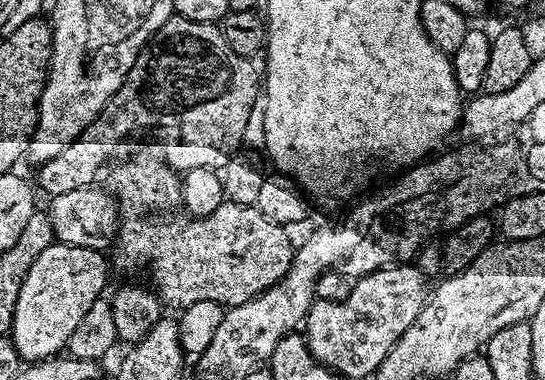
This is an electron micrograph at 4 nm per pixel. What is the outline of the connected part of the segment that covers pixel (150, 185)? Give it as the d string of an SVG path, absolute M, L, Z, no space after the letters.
M137 156L134 160L129 160L126 164L121 164L109 176L108 191L111 193L114 201L119 205L119 219L117 222L117 239L115 247L112 249L113 260L121 268L149 268L149 276L153 279L151 284L152 291L157 293L157 299L162 305L169 306L174 304L177 310L184 310L187 306L191 306L195 302L215 302L222 306L234 308L243 302L247 302L251 298L255 298L259 294L263 294L271 286L275 286L287 274L287 270L293 261L295 244L289 241L289 236L282 225L271 222L271 218L267 218L255 206L246 206L243 204L220 204L210 216L202 216L200 218L190 218L185 211L185 199L181 193L182 177L178 175L174 169L165 163L164 159L157 158L152 160L149 156Z

